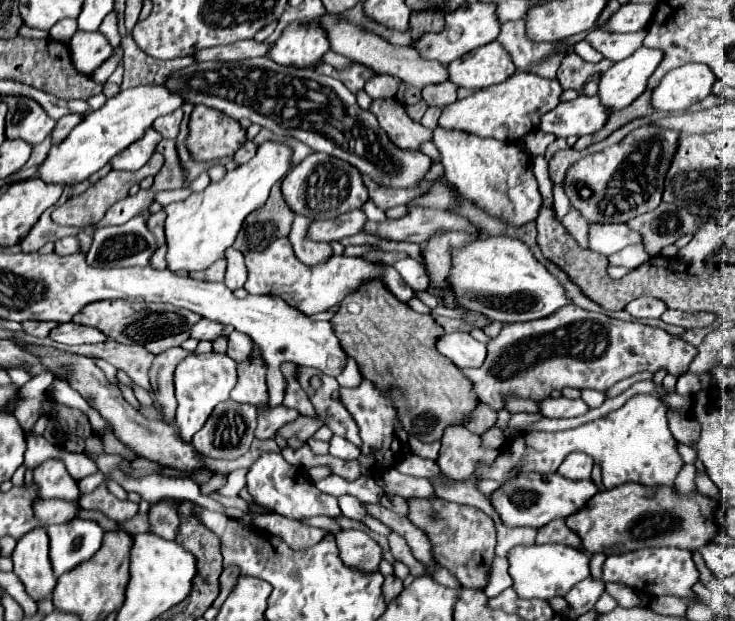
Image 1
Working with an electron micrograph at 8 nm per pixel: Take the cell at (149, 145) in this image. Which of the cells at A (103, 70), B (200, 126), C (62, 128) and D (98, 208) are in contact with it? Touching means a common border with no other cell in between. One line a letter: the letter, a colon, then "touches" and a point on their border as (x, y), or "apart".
A: apart
B: apart
C: apart
D: touches (135, 170)

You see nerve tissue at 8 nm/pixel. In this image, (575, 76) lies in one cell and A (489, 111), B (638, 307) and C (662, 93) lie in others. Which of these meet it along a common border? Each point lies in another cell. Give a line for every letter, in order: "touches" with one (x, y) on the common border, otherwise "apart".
A: touches (559, 83)
B: apart
C: apart

